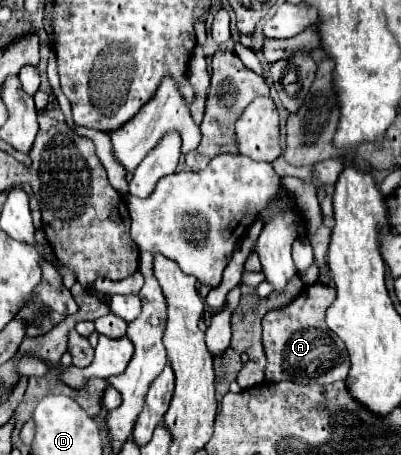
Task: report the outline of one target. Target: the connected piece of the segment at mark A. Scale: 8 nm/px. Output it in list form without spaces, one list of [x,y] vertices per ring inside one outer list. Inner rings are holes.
[[[311,285],[301,291],[287,307],[273,309],[263,317],[263,349],[267,355],[265,379],[271,383],[293,381],[299,385],[327,385],[347,379],[349,355],[345,343],[325,325],[325,311],[335,299],[335,289]]]

